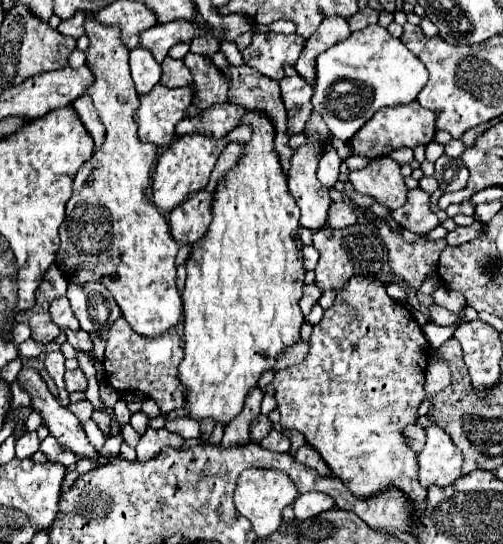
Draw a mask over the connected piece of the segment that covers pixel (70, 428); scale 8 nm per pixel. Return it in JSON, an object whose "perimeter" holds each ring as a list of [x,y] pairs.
{"perimeter":[[[23,368],[19,372],[17,380],[29,392],[31,406],[41,412],[51,436],[55,436],[61,446],[69,448],[79,458],[87,458],[87,460],[95,462],[97,466],[101,466],[99,452],[87,440],[87,434],[85,434],[79,418],[57,402],[57,398],[49,392],[47,384],[41,380],[39,372],[33,368]]]}

